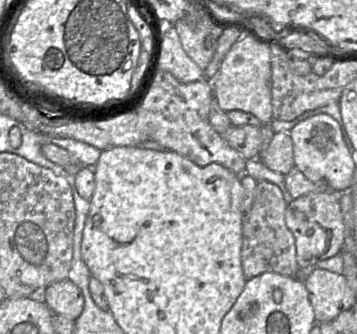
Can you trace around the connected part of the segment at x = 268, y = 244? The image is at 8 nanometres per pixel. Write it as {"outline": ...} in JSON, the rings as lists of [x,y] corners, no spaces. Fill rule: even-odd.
{"outline":[[[257,181],[252,207],[242,219],[241,263],[246,280],[266,272],[295,276],[298,271],[295,239],[285,223],[286,208],[283,194],[276,184]]]}

